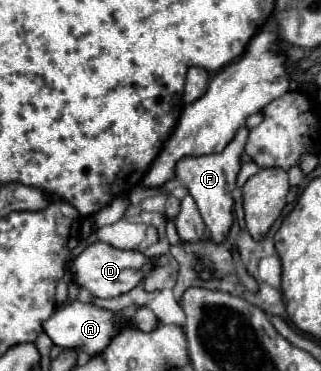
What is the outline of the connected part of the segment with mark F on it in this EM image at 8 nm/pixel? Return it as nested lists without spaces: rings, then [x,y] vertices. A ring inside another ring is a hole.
[[[241,127],[237,131],[237,135],[233,137],[233,141],[221,153],[199,155],[199,157],[183,157],[175,167],[175,177],[169,179],[165,185],[161,185],[161,187],[139,185],[137,189],[133,189],[133,193],[129,195],[131,205],[141,205],[147,197],[153,197],[153,195],[167,195],[175,187],[187,187],[187,191],[191,193],[191,197],[195,199],[195,203],[201,211],[201,217],[203,217],[203,221],[209,229],[211,239],[217,241],[217,243],[223,241],[225,235],[229,233],[231,223],[233,223],[233,197],[231,197],[231,193],[235,189],[237,175],[239,175],[239,169],[241,169],[241,153],[245,149],[247,135],[249,135],[249,129]]]

